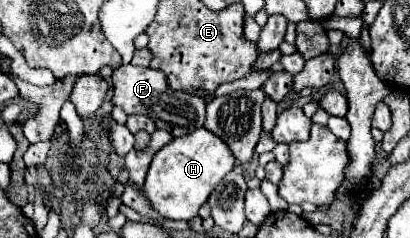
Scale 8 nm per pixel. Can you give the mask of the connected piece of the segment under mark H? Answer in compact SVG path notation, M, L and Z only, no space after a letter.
M200 127L184 137L170 141L154 155L140 191L146 195L152 209L160 213L160 217L190 221L198 215L200 205L208 201L214 187L224 179L234 163L236 159L224 145L224 141L208 129Z

